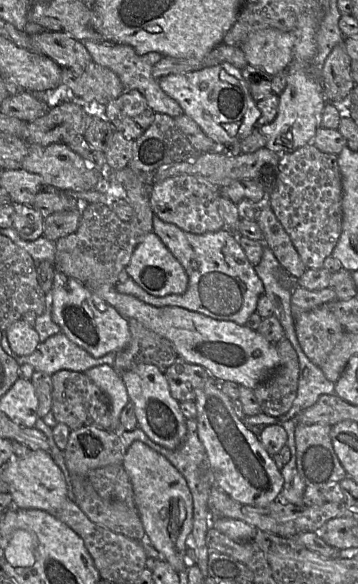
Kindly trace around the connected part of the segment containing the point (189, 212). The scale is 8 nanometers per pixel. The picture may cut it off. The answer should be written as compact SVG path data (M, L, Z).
M182 174L155 183L151 190L150 204L154 214L162 221L172 223L183 231L204 234L225 227L219 213L218 200L221 188L199 174Z

